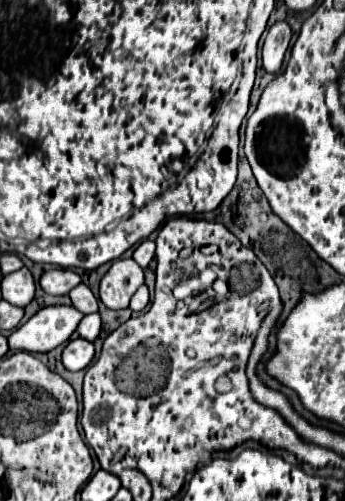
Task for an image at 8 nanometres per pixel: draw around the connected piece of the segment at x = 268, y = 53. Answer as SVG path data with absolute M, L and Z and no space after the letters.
M280 21L280 23L274 23L268 31L268 37L264 41L264 47L262 47L262 65L268 73L278 73L280 67L282 67L282 61L284 61L284 53L290 45L290 27L288 23Z

